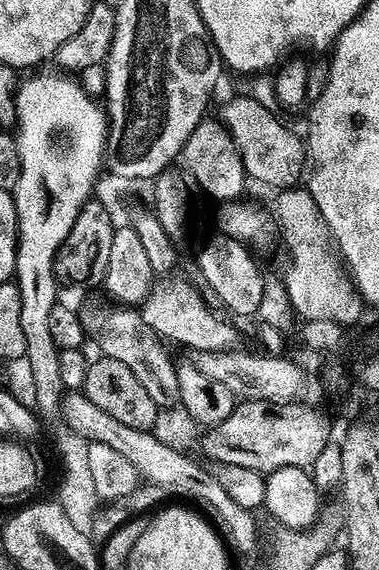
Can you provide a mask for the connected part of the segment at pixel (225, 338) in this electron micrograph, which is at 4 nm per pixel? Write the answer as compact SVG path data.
M160 279L153 284L147 300L142 303L144 321L165 342L177 341L180 345L192 349L193 354L222 353L232 349L240 349L240 333L228 321L212 314L210 306L195 289L182 281Z

